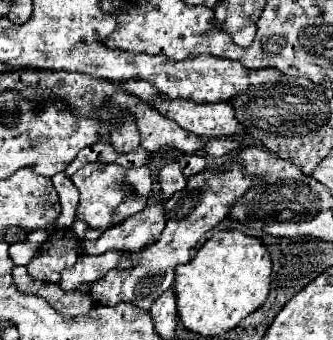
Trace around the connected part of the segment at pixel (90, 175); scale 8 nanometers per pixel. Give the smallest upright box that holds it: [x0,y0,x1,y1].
[71,163,153,231]

